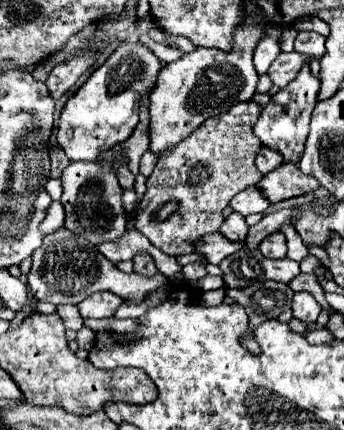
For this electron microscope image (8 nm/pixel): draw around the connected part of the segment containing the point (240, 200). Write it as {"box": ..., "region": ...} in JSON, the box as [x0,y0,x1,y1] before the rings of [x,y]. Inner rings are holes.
{"box":[230,186,270,216],"region":[[[252,186],[252,188],[236,194],[232,198],[230,206],[232,206],[234,212],[240,212],[242,216],[248,216],[248,214],[254,214],[254,212],[266,212],[270,202],[264,200],[262,192],[256,192],[256,186]]]}

